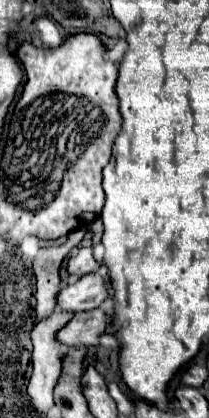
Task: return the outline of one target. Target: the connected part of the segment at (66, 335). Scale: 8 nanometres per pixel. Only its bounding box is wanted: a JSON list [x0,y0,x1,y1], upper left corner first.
[55,310,109,348]

